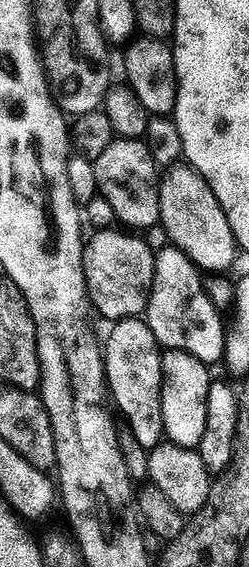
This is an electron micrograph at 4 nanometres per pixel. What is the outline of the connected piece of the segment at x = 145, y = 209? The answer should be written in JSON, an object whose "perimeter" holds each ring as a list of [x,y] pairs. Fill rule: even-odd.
{"perimeter":[[[116,136],[93,158],[97,175],[98,196],[103,197],[113,207],[115,220],[120,226],[131,231],[146,231],[159,220],[160,170],[157,168],[146,140]]]}

